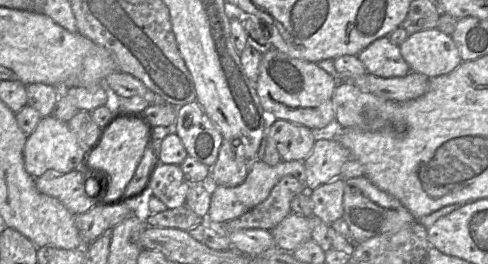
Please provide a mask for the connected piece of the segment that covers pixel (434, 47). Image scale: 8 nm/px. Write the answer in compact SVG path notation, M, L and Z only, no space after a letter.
M437 28L409 34L399 49L410 71L427 77L449 73L462 61L452 37Z

